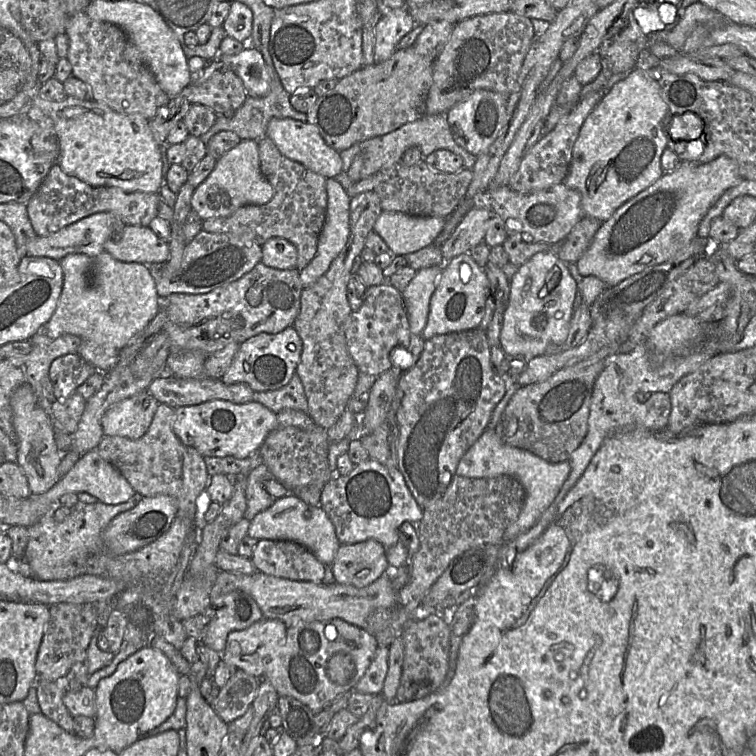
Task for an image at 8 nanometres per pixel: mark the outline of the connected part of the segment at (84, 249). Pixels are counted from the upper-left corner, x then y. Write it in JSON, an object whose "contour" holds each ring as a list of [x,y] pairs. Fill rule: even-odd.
{"contour":[[[99,212],[82,218],[59,231],[47,236],[35,236],[27,245],[26,255],[43,256],[54,260],[61,260],[68,254],[85,254],[90,257],[97,256],[104,251],[104,243],[110,239],[113,223],[119,219],[110,212]]]}

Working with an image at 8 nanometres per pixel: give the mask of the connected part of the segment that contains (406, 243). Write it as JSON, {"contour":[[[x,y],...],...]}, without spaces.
{"contour":[[[382,211],[373,231],[381,236],[393,255],[405,255],[431,245],[444,226],[443,217]]]}

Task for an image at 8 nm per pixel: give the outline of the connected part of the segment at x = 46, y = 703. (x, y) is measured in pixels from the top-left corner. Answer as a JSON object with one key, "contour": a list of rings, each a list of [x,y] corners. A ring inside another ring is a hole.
{"contour":[[[63,677],[56,681],[47,681],[36,678],[37,699],[41,713],[57,723],[68,733],[74,733],[73,719],[63,702],[68,690],[68,681]]]}

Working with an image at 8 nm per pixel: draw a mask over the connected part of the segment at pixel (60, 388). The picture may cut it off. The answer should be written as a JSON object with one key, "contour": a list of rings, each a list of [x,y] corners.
{"contour":[[[66,354],[54,359],[49,368],[49,379],[56,399],[64,399],[76,392],[76,389],[94,372],[94,366],[78,354]]]}

